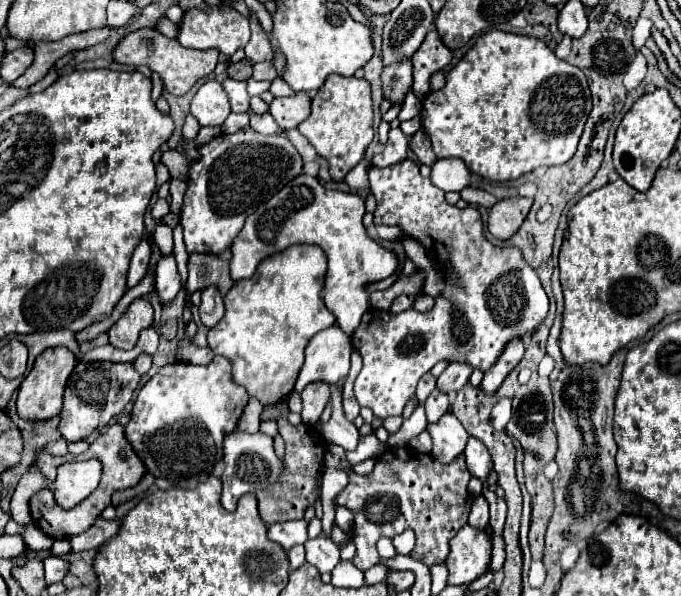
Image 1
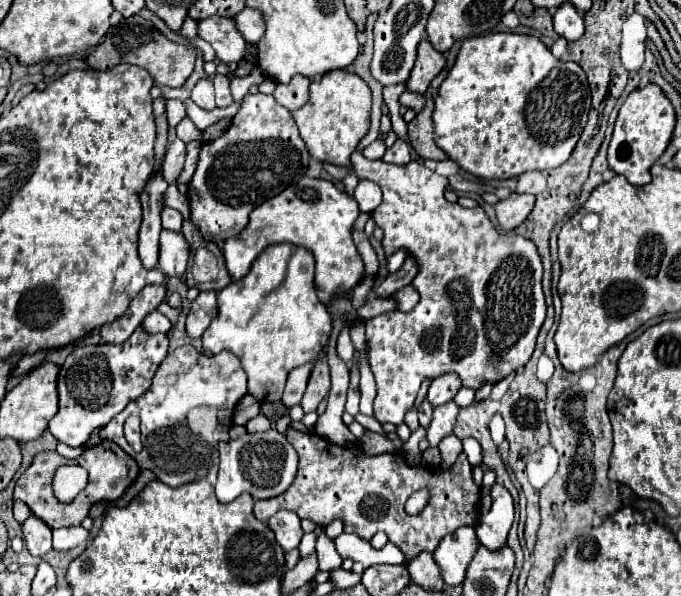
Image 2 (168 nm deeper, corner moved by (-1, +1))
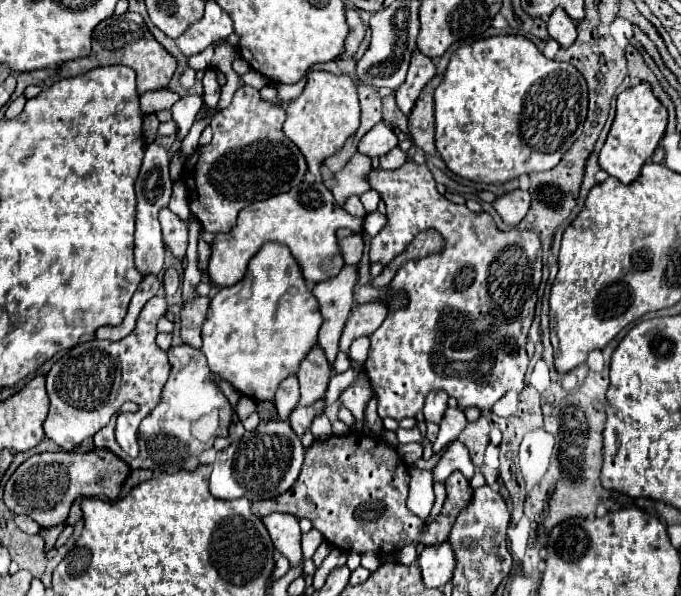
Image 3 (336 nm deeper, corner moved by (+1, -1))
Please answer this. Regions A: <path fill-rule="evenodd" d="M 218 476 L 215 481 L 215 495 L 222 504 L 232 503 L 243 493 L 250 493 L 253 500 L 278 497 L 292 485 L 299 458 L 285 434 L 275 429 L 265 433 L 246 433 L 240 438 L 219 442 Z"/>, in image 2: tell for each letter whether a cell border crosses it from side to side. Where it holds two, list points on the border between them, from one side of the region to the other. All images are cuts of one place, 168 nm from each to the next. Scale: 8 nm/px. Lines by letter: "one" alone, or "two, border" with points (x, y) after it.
A: one

